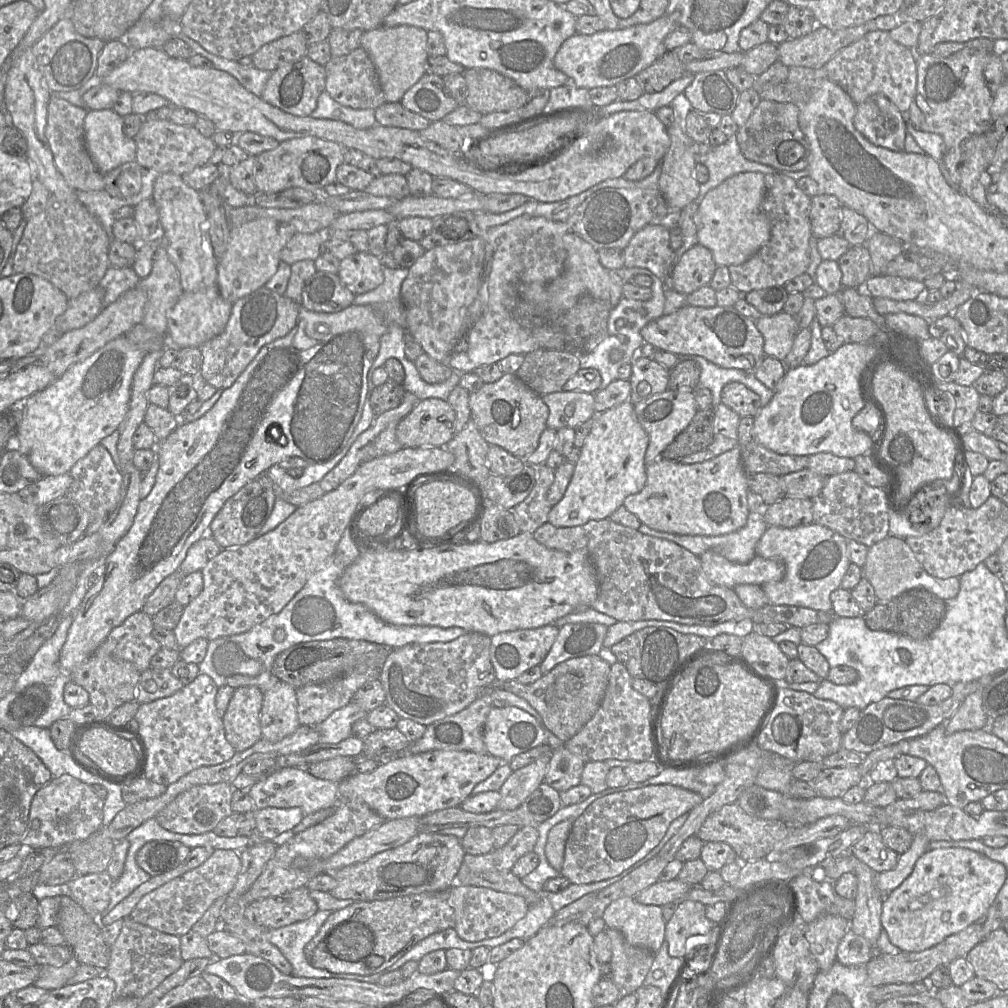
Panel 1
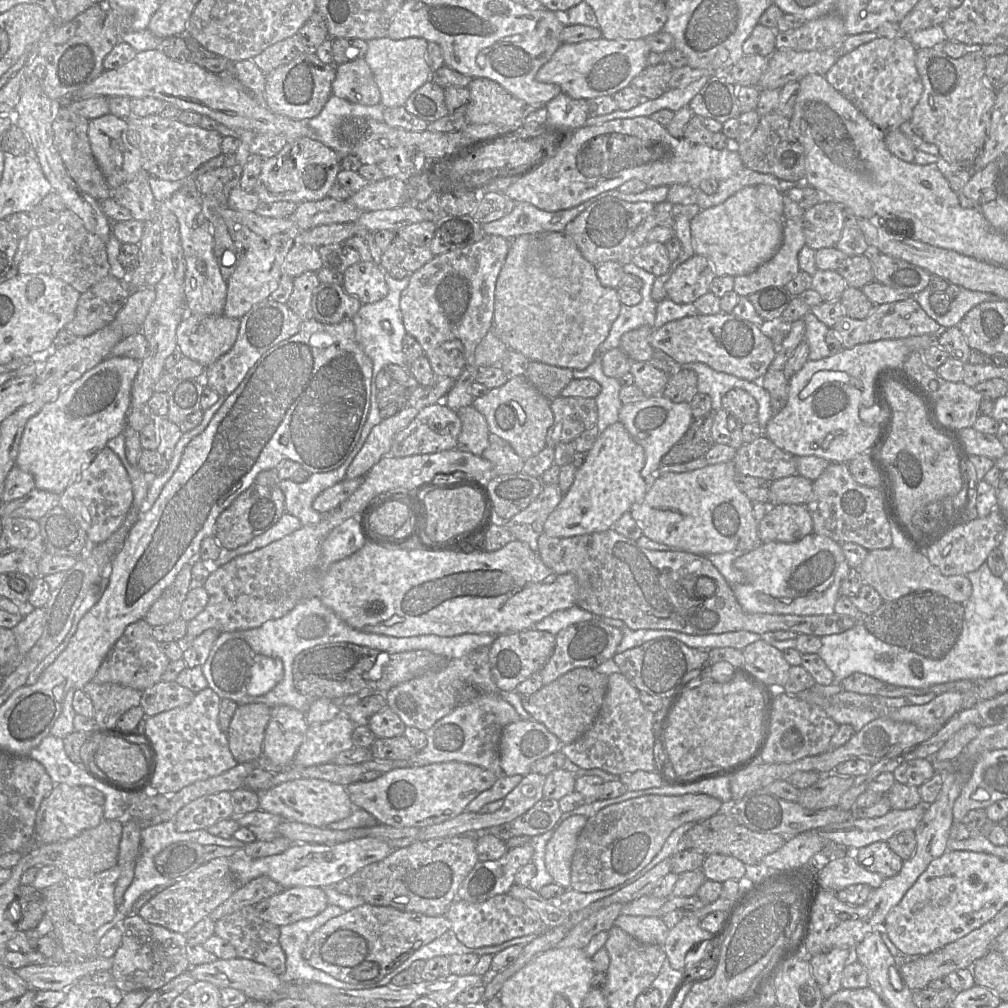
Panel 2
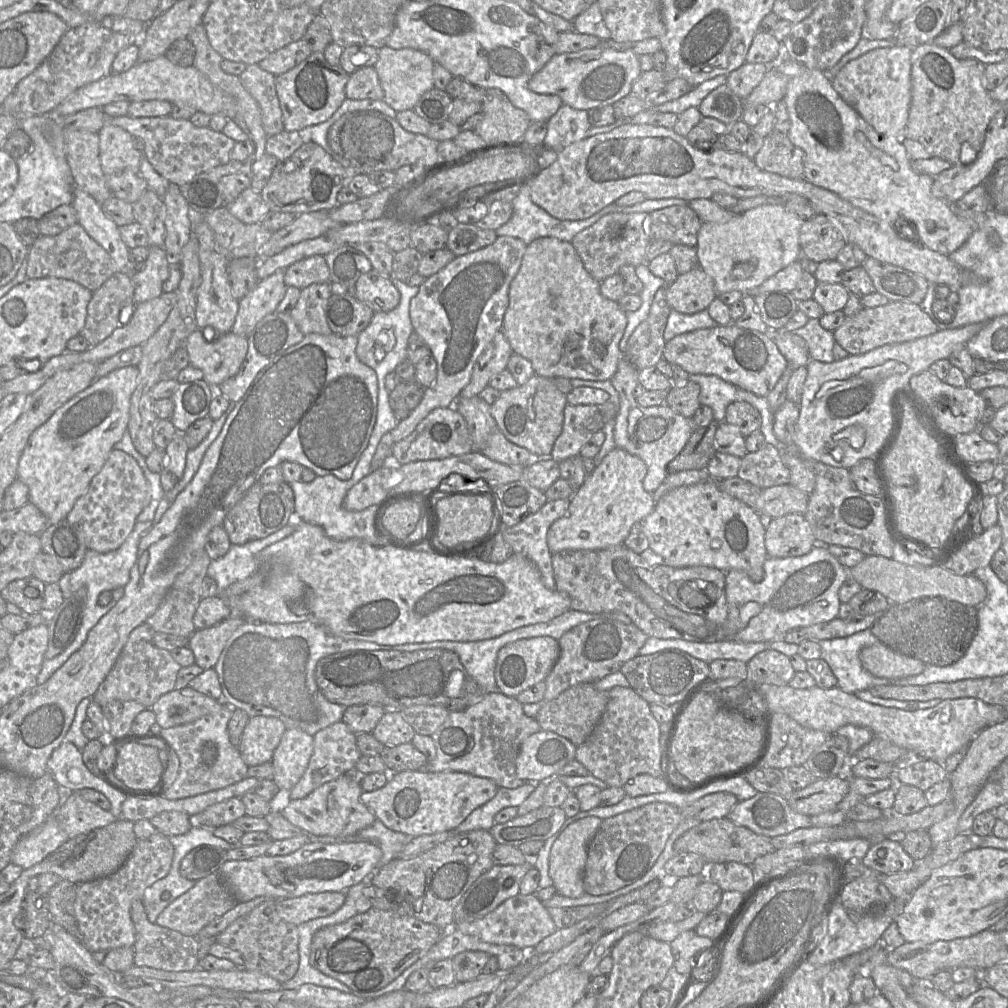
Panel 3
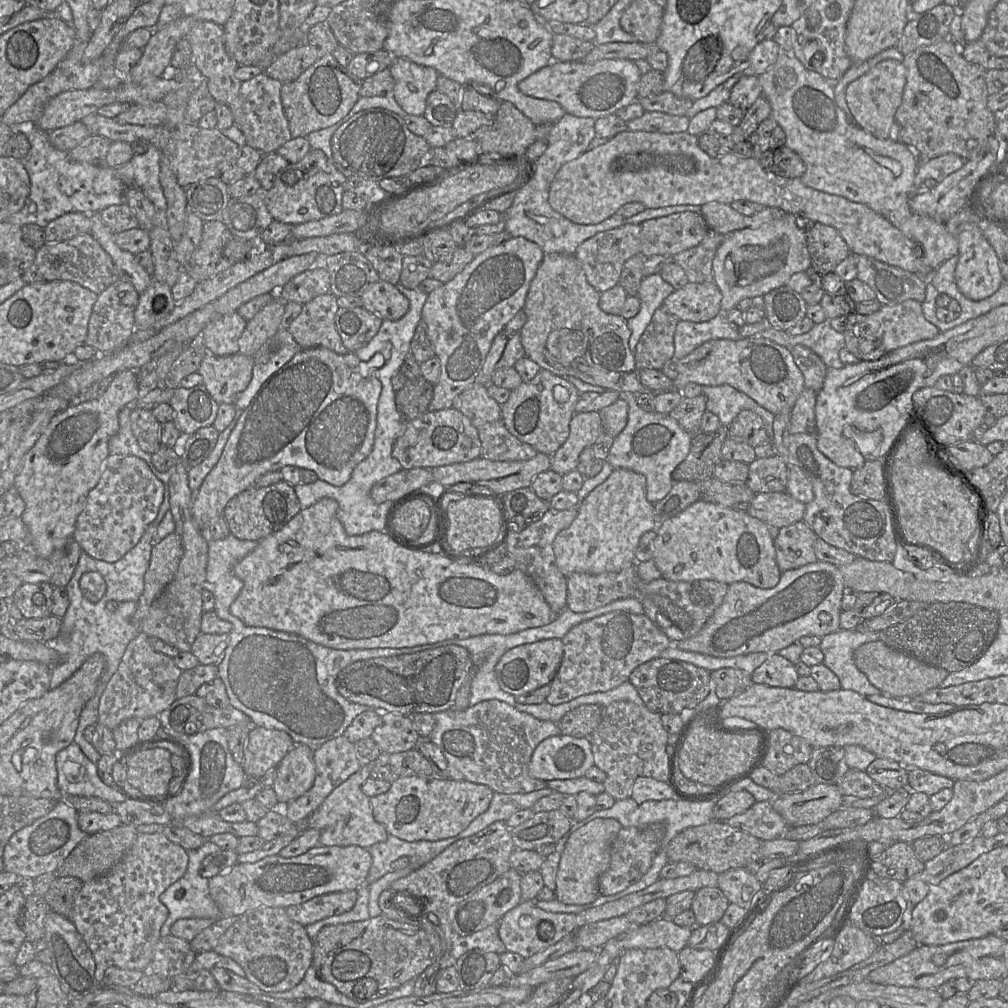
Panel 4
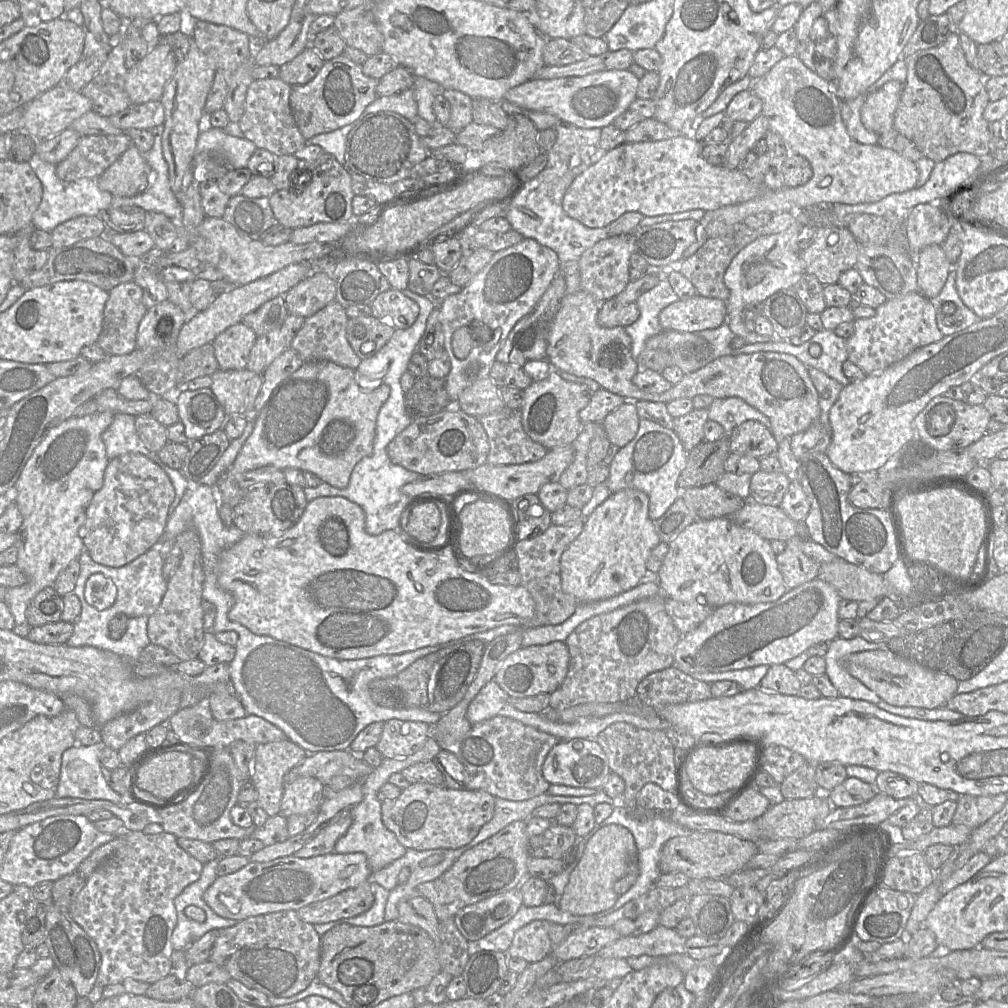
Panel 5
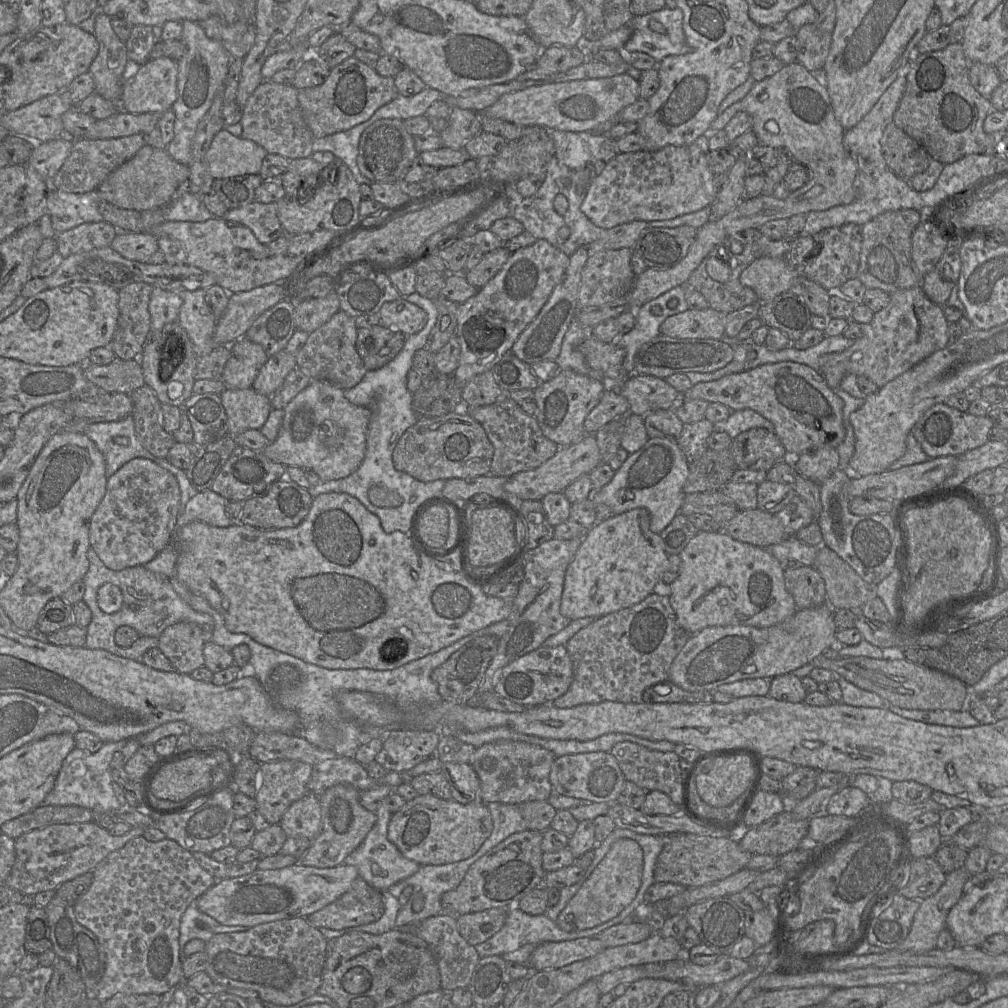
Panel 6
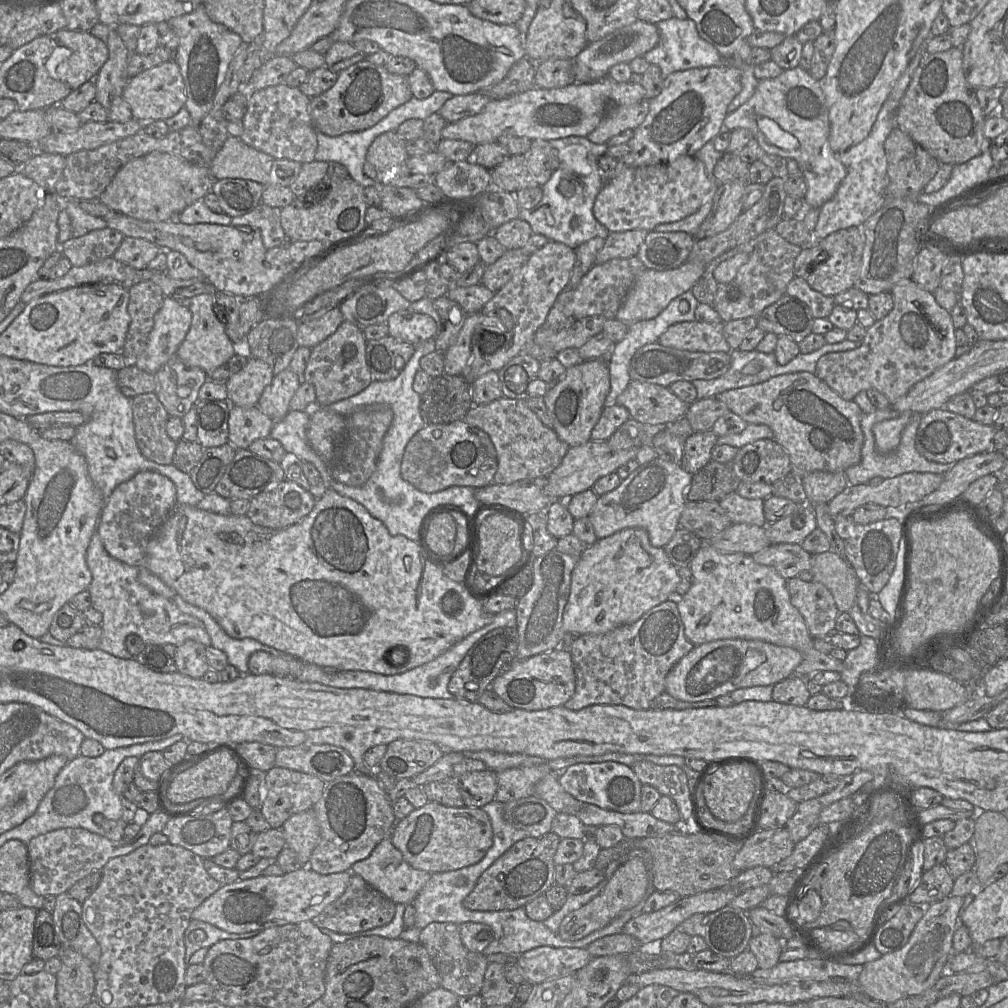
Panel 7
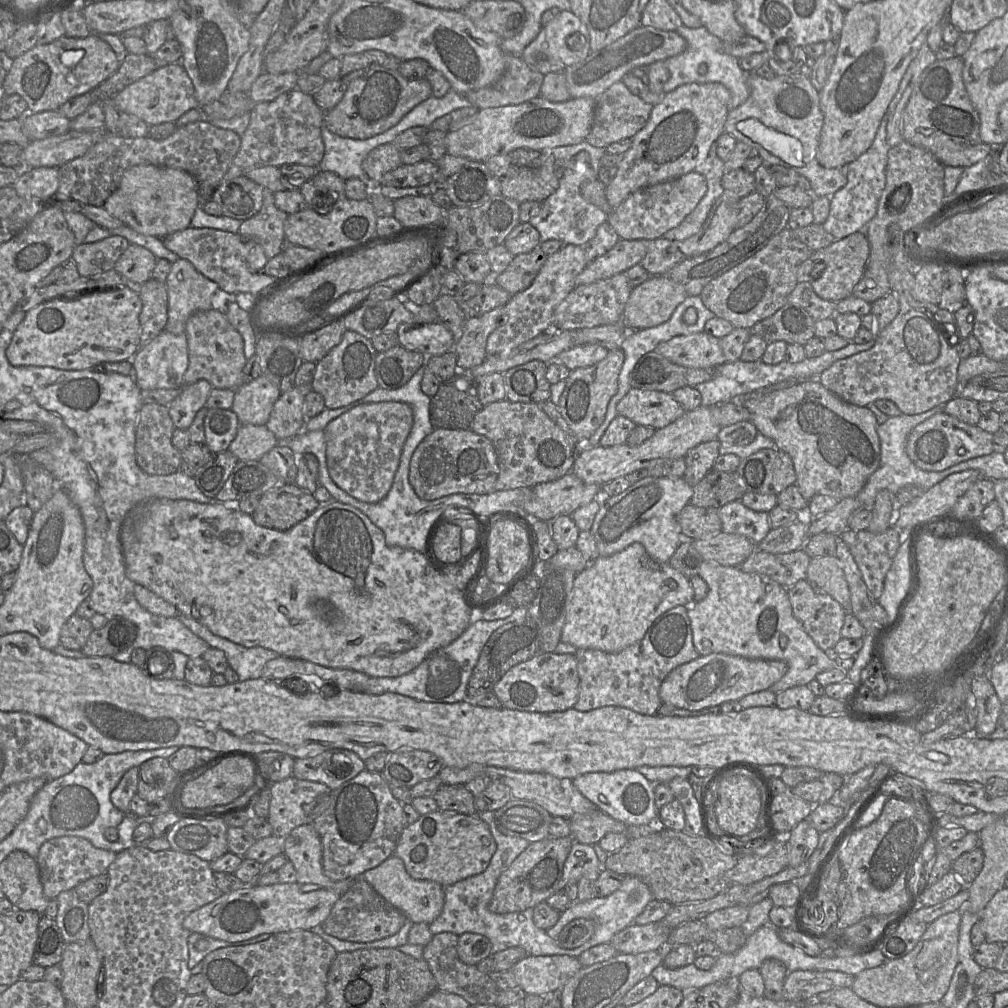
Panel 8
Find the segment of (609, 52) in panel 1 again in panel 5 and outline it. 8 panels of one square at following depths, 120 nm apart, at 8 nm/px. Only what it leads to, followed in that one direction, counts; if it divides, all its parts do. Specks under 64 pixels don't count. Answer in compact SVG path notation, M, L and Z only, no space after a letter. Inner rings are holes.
M607 70L554 79L532 78L508 90L501 104L508 115L539 111L579 128L603 128L613 124L616 117L628 110L637 98L638 84L639 79L629 70Z

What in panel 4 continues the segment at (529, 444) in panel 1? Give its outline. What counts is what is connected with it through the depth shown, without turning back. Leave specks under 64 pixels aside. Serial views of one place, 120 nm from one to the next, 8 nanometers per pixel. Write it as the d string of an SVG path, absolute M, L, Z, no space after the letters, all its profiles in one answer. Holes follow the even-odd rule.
M541 369L529 382L511 390L507 402L501 405L501 420L509 432L522 442L532 445L539 453L552 456L567 440L570 421L580 391L566 379Z

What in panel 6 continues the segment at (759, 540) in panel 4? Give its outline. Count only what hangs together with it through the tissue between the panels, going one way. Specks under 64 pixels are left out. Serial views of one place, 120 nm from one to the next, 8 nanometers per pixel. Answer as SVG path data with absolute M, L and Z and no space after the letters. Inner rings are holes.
M700 531L679 556L681 566L677 578L670 584L669 599L678 625L690 635L712 626L746 625L767 628L785 621L798 610L792 595L786 589L781 564L765 548L737 541L724 532Z

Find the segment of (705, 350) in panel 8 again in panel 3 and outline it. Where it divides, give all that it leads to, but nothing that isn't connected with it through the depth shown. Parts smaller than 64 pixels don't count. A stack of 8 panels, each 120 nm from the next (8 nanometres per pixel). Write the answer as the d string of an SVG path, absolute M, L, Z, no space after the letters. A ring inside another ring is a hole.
M697 266L666 287L667 303L672 310L682 314L694 314L707 310L717 297L713 279Z

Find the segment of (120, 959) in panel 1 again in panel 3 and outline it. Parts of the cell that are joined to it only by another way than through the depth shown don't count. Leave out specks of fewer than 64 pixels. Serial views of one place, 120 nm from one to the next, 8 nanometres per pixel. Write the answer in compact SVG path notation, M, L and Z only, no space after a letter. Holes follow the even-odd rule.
M141 900L131 903L131 919L135 928L134 965L161 969L170 972L186 972L196 970L198 965L197 937L159 926L148 920Z

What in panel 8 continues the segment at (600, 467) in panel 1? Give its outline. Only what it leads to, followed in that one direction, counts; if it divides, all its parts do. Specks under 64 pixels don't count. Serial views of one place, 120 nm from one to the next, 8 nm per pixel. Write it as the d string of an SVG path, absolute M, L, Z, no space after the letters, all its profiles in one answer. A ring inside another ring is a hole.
M633 543L624 550L608 556L598 557L576 574L571 599L561 641L577 649L596 649L608 653L617 653L643 639L656 619L676 606L695 603L694 592L689 578L674 569L669 562L654 560L640 543Z

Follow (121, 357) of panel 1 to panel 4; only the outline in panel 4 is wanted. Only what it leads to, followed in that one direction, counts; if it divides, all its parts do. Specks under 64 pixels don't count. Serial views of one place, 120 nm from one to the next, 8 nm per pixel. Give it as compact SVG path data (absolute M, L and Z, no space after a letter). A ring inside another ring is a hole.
M129 369L115 374L107 390L99 398L71 404L56 414L27 452L20 471L15 477L14 487L25 502L22 520L28 532L26 545L41 558L49 559L52 553L73 538L79 514L85 507L89 492L97 485L109 452L109 439L119 430L118 415L122 408L133 404L142 391L137 371Z

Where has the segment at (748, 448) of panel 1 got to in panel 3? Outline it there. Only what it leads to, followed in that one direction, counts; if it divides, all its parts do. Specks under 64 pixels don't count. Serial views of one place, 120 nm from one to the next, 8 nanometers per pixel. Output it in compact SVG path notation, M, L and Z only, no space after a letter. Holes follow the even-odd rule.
M769 443L741 458L737 477L761 489L790 484L790 471L779 449Z

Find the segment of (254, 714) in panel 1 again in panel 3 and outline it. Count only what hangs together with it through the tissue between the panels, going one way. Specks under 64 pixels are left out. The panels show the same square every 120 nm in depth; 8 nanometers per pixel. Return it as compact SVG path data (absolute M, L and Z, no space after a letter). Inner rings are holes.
M250 717L238 746L247 766L270 762L286 729L284 723L276 717Z

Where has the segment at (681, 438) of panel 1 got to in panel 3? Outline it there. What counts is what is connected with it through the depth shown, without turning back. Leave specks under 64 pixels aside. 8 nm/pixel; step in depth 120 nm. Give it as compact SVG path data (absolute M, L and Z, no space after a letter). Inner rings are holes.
M718 423L695 427L682 451L667 465L668 474L685 470L706 469L715 450L715 432Z

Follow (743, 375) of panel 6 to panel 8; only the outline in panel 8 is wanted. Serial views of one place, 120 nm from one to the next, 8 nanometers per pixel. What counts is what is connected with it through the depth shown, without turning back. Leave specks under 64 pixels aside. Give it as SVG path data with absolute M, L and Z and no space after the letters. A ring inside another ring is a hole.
M817 379L792 382L780 389L742 400L750 412L750 421L758 432L772 439L776 448L791 457L797 478L796 485L807 502L818 494L838 501L856 497L880 466L881 445L877 432L879 424L874 413L867 407L858 407L843 401Z

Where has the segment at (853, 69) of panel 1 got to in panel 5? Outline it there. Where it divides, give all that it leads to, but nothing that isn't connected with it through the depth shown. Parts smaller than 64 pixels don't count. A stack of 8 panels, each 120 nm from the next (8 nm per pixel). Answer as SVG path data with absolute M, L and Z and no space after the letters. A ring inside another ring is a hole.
M889 81L876 91L866 94L860 114L867 130L882 135L895 129L894 117L903 87L898 81Z

